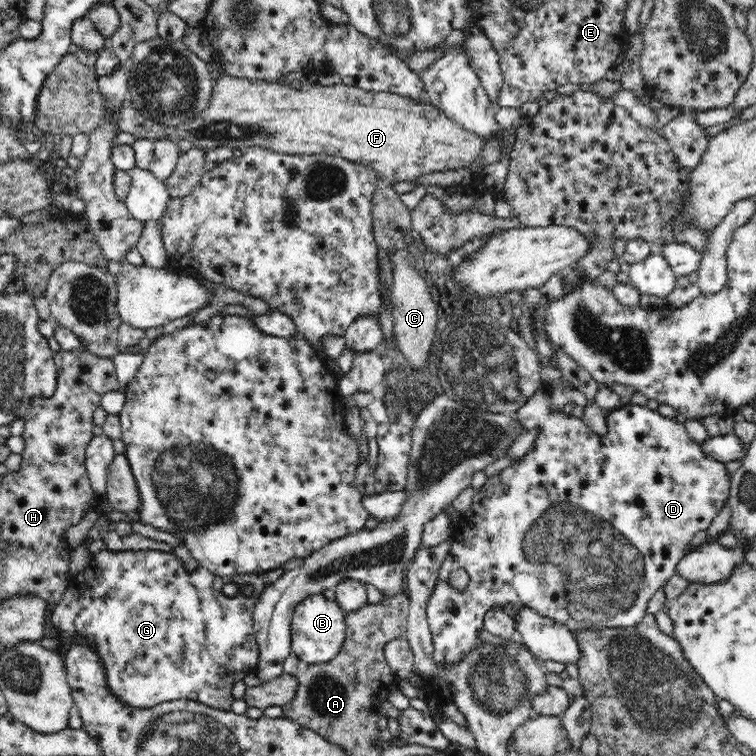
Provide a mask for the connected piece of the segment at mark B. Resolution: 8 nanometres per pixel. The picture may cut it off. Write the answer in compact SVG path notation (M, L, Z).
M323 594L306 597L296 606L291 624L293 658L300 662L301 666L329 662L343 650L346 637L345 617L336 600L326 599Z

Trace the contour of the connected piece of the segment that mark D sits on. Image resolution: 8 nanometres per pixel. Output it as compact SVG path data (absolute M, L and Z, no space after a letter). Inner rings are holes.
M540 388L531 396L515 413L515 420L526 429L526 431L538 431L538 435L532 442L529 451L519 457L517 462L504 468L494 477L488 477L481 489L473 496L472 503L466 512L460 516L460 521L454 525L453 537L448 556L444 558L442 566L438 570L438 580L426 607L429 630L433 637L433 663L438 670L448 670L456 666L458 662L464 662L468 654L480 645L486 645L480 639L480 632L484 630L485 614L494 606L496 609L505 606L520 606L534 609L536 613L558 622L569 628L576 634L580 630L604 630L604 628L624 628L636 626L643 621L647 613L647 602L659 589L663 588L669 578L676 572L676 565L683 558L689 548L690 540L700 530L707 530L713 518L728 503L731 477L726 471L723 462L706 456L706 453L689 436L684 426L674 418L660 415L658 411L648 409L645 405L628 403L619 408L610 410L606 416L606 427L608 432L604 435L594 434L588 429L585 419L568 415L562 409L552 408L548 392ZM464 568L470 576L468 586L460 592L456 588L450 588L448 576L452 570Z

